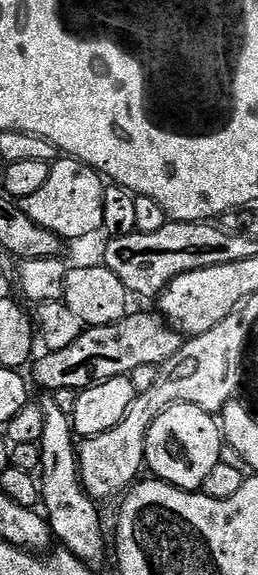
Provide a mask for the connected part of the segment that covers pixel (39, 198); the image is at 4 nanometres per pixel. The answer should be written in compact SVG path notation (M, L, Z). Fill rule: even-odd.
M59 158L50 165L48 182L20 201L24 214L44 230L52 230L63 242L103 228L104 180L90 165L73 158Z

